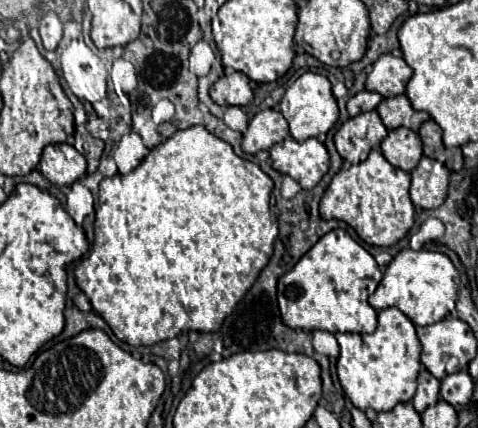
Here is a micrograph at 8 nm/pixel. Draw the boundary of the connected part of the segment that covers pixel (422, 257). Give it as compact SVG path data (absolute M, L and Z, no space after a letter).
M402 249L392 263L388 265L378 289L368 299L374 309L398 307L404 315L410 317L414 325L432 325L444 319L448 313L454 311L454 303L458 297L458 271L448 259L448 255L438 251L414 251Z

